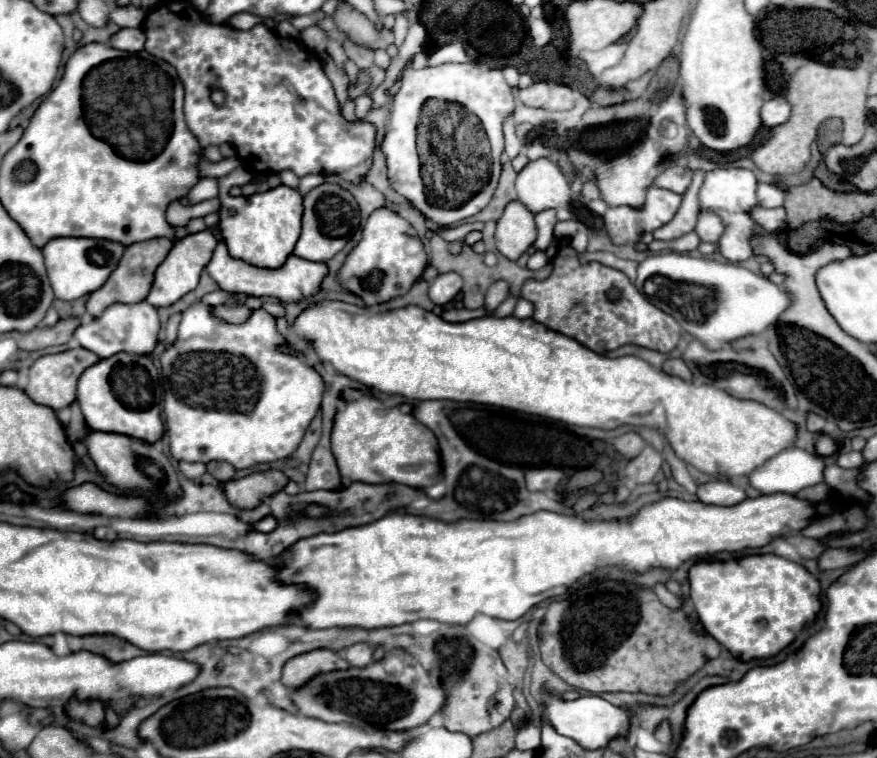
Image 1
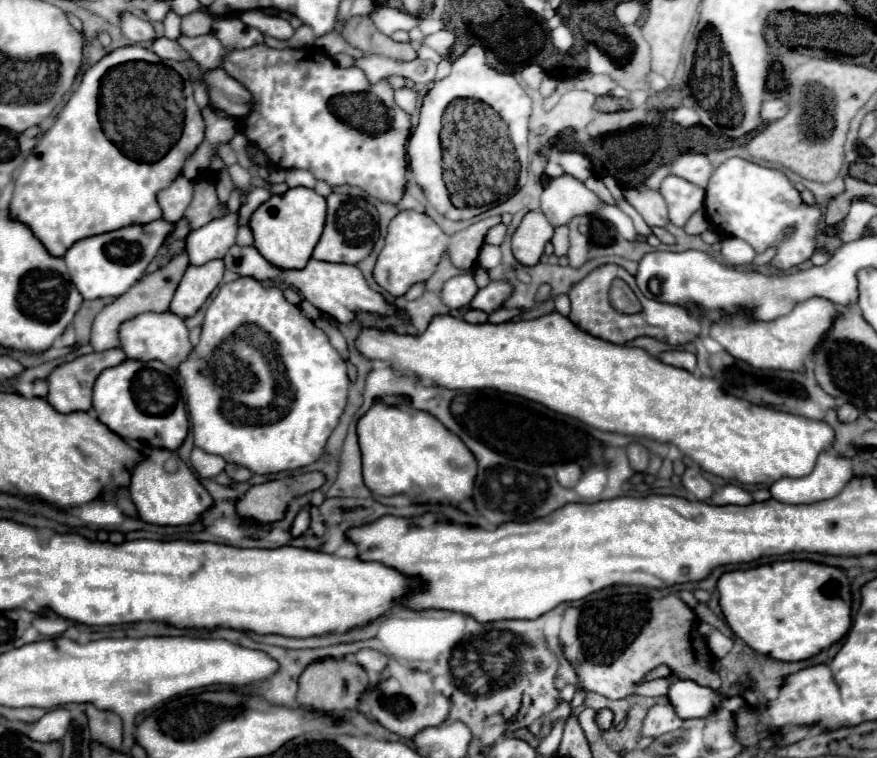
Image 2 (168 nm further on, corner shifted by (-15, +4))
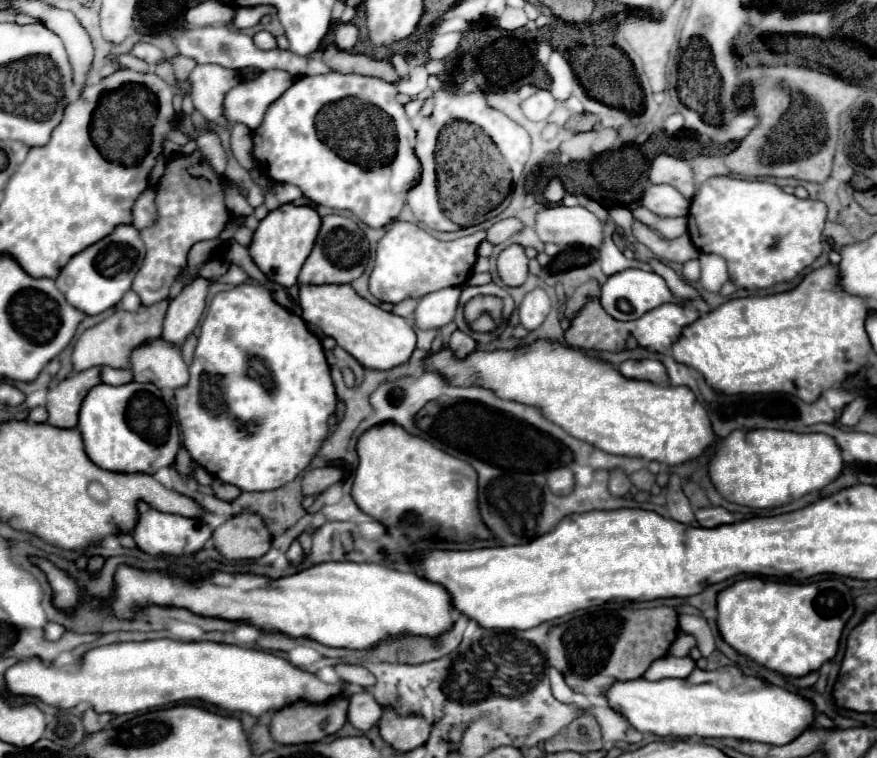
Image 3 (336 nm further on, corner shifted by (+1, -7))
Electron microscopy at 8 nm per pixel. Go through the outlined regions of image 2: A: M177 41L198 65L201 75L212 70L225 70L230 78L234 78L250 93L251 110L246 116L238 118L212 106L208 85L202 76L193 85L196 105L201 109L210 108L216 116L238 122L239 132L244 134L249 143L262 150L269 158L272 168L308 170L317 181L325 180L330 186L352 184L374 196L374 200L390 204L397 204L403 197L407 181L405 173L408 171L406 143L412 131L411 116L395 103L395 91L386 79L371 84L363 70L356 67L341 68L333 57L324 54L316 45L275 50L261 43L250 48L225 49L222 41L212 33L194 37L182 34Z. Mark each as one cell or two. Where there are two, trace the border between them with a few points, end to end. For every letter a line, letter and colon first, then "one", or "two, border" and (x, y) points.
A: one

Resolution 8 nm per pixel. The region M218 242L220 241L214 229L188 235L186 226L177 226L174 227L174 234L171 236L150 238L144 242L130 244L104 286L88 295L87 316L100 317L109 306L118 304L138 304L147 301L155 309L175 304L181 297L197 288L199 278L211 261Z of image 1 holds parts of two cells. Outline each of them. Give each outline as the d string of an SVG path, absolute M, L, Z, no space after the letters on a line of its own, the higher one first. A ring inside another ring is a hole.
M186 226L174 227L174 234L166 237L150 238L144 242L130 244L121 258L117 268L109 275L109 279L99 290L95 290L86 302L86 313L89 317L100 317L104 314L105 309L112 305L138 304L146 301L149 291L153 287L157 268L168 258L169 251L177 241L188 235Z
M205 229L204 232L198 234L190 234L177 241L169 251L168 258L159 265L157 268L153 287L149 291L146 301L155 309L167 308L175 304L181 297L185 296L188 292L195 290L199 284L199 278L207 264L211 261L213 252L220 242L217 239L214 229Z

